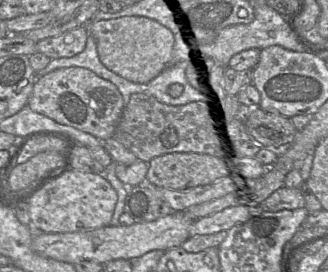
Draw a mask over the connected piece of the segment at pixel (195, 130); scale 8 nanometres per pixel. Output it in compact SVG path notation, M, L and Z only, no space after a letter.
M143 93L130 96L112 138L147 163L170 153L198 153L220 159L236 152L224 130L221 111L209 104L166 105Z

